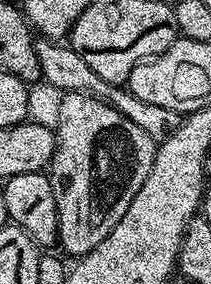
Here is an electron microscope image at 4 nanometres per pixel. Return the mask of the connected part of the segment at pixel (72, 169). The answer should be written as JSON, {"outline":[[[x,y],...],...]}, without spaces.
{"outline":[[[67,91],[59,99],[62,100],[58,103],[54,160],[48,168],[58,214],[57,246],[63,247],[73,257],[81,257],[96,249],[96,245],[100,245],[100,241],[112,233],[116,221],[128,213],[132,197],[140,193],[140,185],[144,185],[144,177],[148,177],[148,169],[152,169],[156,140],[148,137],[144,129],[140,129],[105,99],[84,91]]]}

